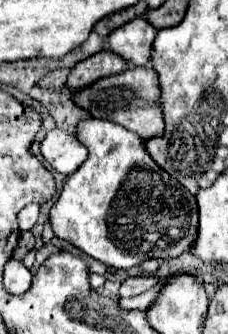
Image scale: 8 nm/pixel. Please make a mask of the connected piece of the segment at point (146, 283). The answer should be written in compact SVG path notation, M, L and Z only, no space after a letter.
M135 276L135 278L125 278L121 288L119 288L119 296L121 298L129 298L129 296L137 296L143 294L145 290L153 288L157 284L155 276Z

